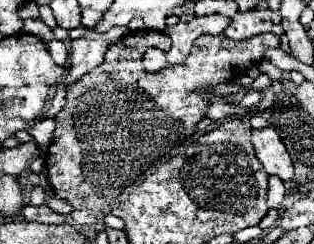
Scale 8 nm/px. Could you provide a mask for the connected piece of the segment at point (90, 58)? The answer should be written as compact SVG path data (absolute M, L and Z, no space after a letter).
M112 27L106 33L86 29L86 33L80 39L70 43L64 83L72 85L78 79L82 79L82 75L90 73L96 65L100 65L104 61L104 53L106 53L108 45L128 33L130 33L128 27Z

